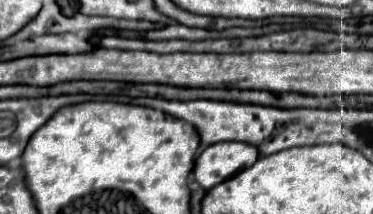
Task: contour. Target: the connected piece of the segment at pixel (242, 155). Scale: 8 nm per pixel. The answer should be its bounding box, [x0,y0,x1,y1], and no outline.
[193,143,259,189]

